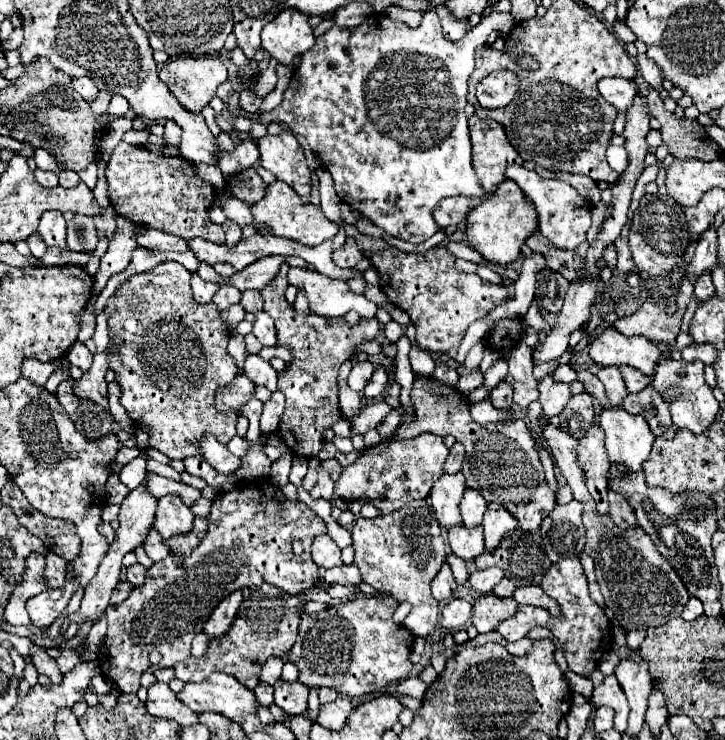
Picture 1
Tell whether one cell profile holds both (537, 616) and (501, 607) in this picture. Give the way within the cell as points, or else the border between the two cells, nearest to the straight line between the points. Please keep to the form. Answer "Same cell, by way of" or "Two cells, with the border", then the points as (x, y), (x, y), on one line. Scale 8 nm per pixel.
Two cells, with the border (496, 630), (506, 619), (509, 619), (511, 616), (515, 615), (518, 604)

